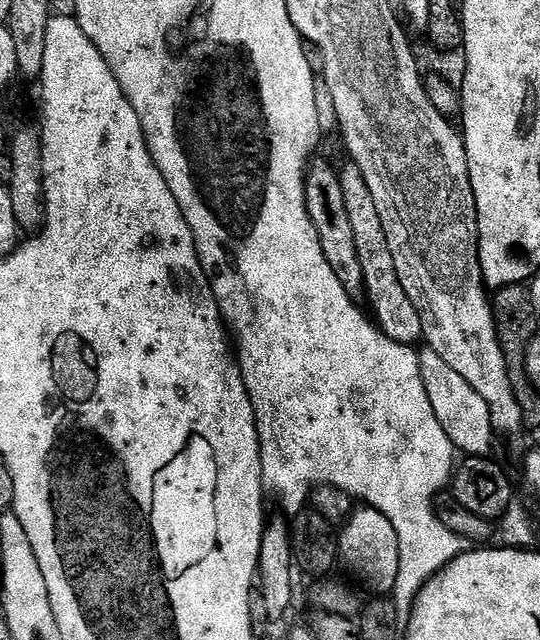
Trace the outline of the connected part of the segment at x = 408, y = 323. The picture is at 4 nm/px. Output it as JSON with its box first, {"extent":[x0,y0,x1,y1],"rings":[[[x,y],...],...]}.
{"extent":[338,163,423,346],"rings":[[[353,163],[341,166],[338,178],[340,191],[344,193],[344,208],[348,211],[348,220],[352,223],[352,235],[356,239],[356,251],[366,284],[364,297],[365,300],[370,300],[369,312],[385,337],[401,345],[417,346],[423,340],[422,320],[400,283],[392,247],[388,247],[388,235],[384,235],[384,223],[380,223],[380,211],[376,211],[372,191],[368,191],[368,183],[364,183],[360,167]]]}

